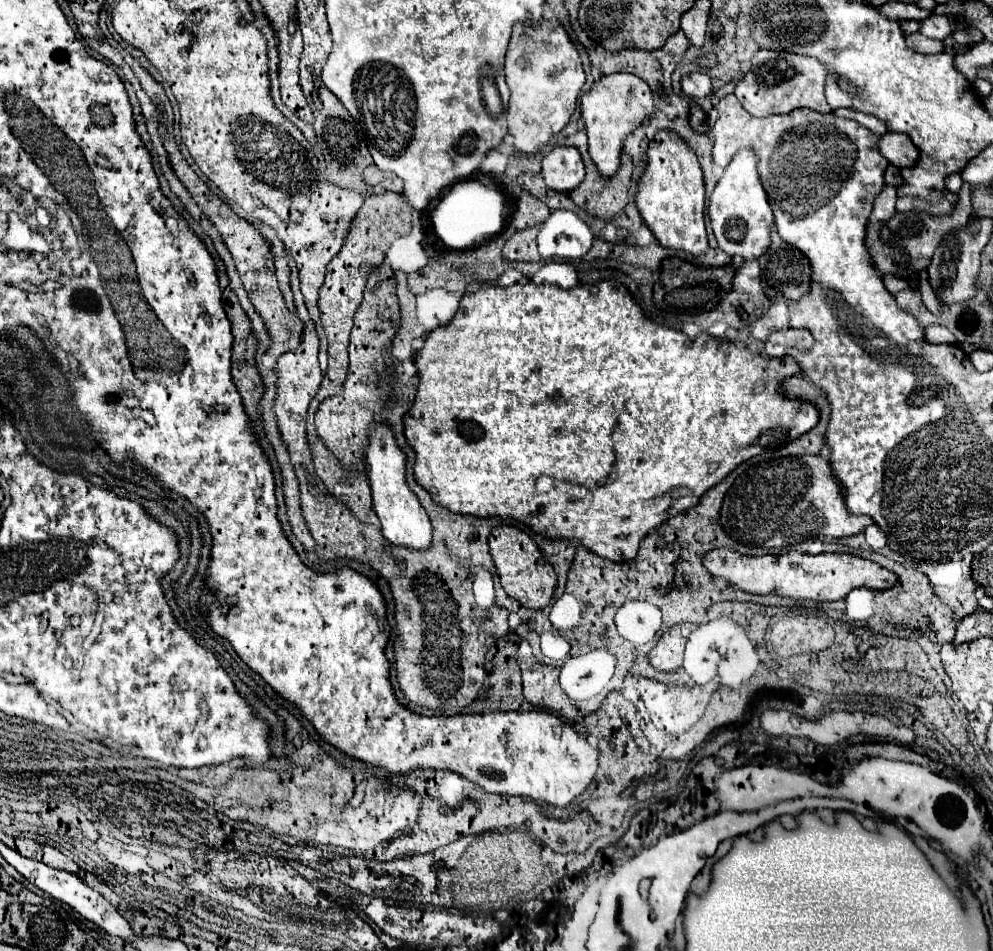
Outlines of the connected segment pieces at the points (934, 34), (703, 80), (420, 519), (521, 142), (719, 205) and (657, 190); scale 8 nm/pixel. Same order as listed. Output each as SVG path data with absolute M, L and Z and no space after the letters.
M930 16L930 18L922 20L920 32L934 40L946 40L954 32L954 26L948 16Z
M696 70L696 72L686 74L680 84L682 84L684 96L688 96L688 98L706 98L714 92L712 78L704 70Z
M374 426L370 434L370 450L366 450L366 476L372 488L374 498L374 512L380 518L384 538L402 548L424 552L432 546L432 526L428 520L426 510L420 506L414 492L406 486L404 470L406 470L406 456L398 448L394 434L388 426Z
M542 20L538 26L516 24L504 72L506 84L512 92L508 106L508 132L514 138L514 148L524 154L536 154L566 128L576 110L576 98L584 86L578 50L558 20Z
M742 150L738 152L738 156L732 158L730 166L724 170L724 176L718 180L716 190L710 196L708 216L718 246L728 256L742 256L744 260L756 260L768 250L770 232L776 222L772 216L772 208L766 200L766 192L760 184L760 176L756 172L754 152Z
M658 132L648 146L648 166L640 178L636 192L636 206L664 248L684 250L694 258L708 252L708 238L704 228L704 180L694 152L674 132Z

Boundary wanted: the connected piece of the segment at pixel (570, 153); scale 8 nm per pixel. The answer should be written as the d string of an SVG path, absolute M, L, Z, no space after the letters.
M558 146L542 160L542 176L548 188L572 192L584 178L584 164L576 148Z

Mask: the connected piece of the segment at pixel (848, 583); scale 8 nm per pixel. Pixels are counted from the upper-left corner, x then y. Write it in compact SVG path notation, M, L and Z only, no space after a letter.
M718 548L708 552L702 558L704 568L708 570L708 574L712 578L720 578L724 580L728 586L734 586L738 590L744 590L748 594L774 594L774 596L782 596L782 598L792 598L792 600L814 600L814 602L834 602L834 600L842 600L846 598L846 594L854 588L870 588L870 590L886 590L892 588L896 584L896 576L892 572L888 572L886 568L880 568L878 564L852 556L852 554L818 554L818 556L810 556L810 554L802 554L796 550L784 552L784 554L764 554L764 556L742 556L738 552L726 550L726 548Z

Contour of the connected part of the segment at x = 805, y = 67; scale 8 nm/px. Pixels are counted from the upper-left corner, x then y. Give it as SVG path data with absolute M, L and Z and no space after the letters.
M758 50L758 54L752 58L750 72L738 82L734 94L744 106L744 110L758 118L772 114L788 114L802 106L812 108L816 112L828 112L828 102L824 96L828 76L830 76L828 66L816 58L790 52Z

